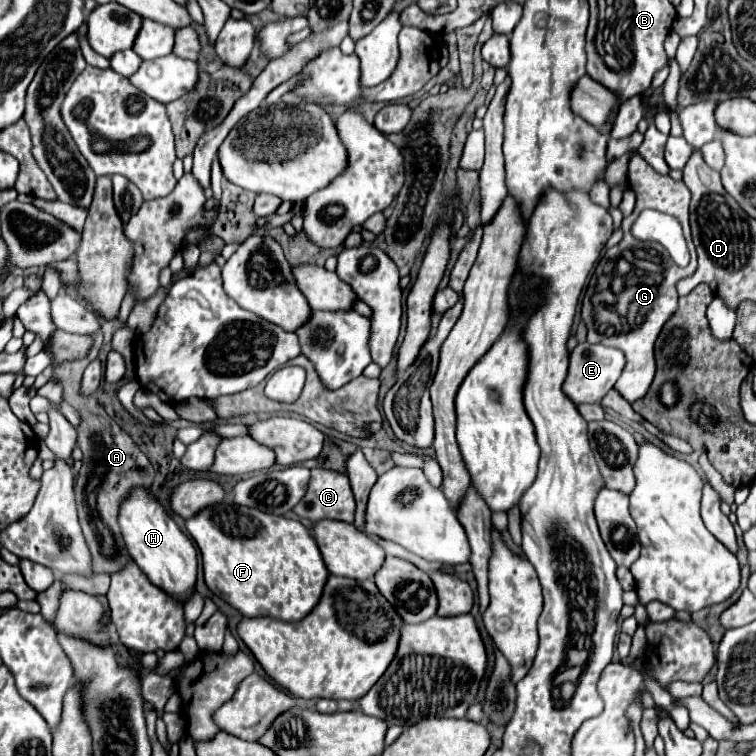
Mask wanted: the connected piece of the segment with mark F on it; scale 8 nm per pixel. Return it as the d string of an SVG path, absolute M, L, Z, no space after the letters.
M226 497L224 501L210 505L196 517L188 519L186 529L200 547L206 585L218 597L236 607L244 617L272 617L292 623L304 619L318 605L324 583L328 579L328 569L324 567L324 559L320 555L316 539L300 521L242 507Z

